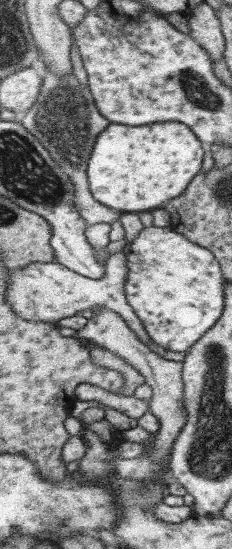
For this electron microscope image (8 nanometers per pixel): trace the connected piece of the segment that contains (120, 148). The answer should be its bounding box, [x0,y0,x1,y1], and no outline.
[87,122,207,213]

